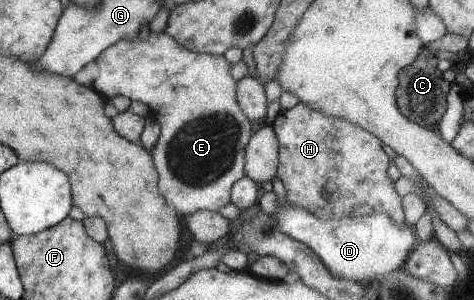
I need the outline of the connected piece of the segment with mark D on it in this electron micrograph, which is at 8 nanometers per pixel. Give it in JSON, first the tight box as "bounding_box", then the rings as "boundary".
{"bounding_box":[270,177,415,283],"boundary":[[[280,177],[272,179],[271,182],[272,191],[277,195],[277,211],[270,215],[272,229],[277,229],[308,245],[327,266],[333,277],[361,283],[387,275],[406,265],[408,255],[415,245],[415,233],[409,224],[399,225],[385,213],[323,221],[305,211],[303,207],[287,203],[287,190]]]}

